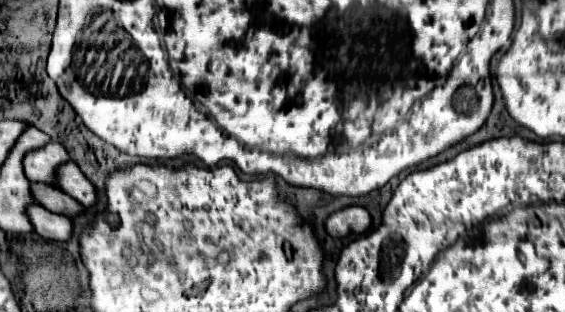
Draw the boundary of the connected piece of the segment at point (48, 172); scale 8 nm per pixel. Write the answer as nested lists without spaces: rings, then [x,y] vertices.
[[[48,143],[46,147],[32,149],[24,155],[22,167],[24,175],[36,183],[52,183],[54,181],[54,171],[60,163],[68,161],[68,153],[60,143]]]

